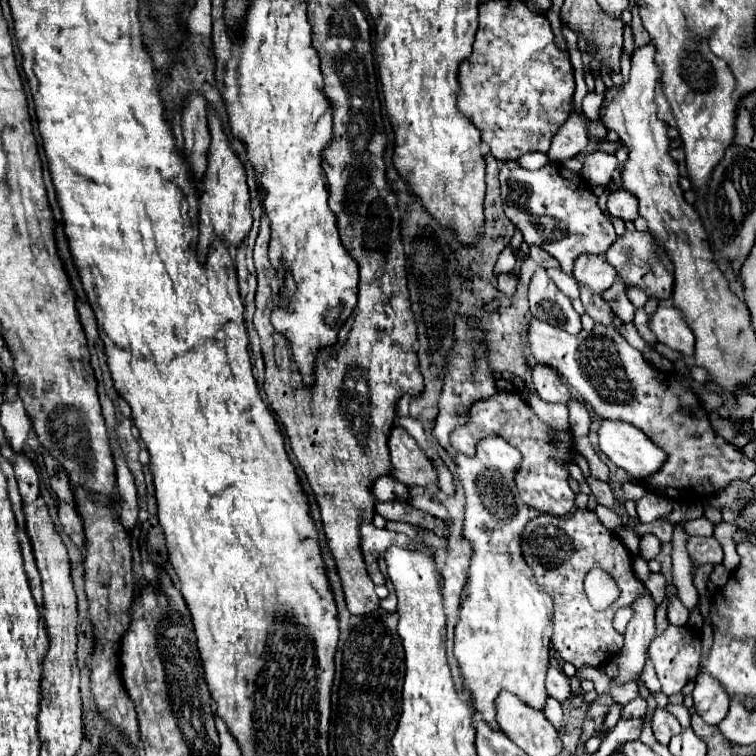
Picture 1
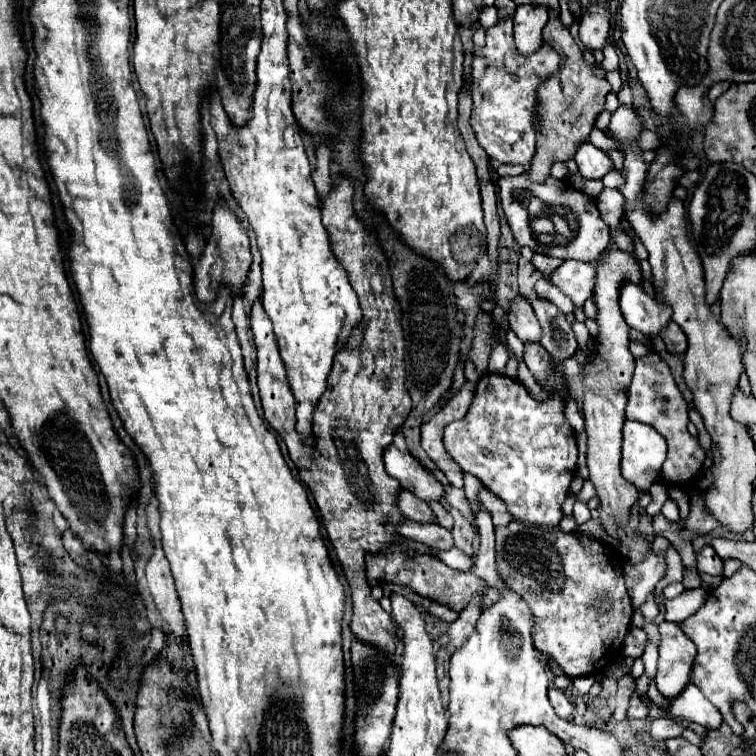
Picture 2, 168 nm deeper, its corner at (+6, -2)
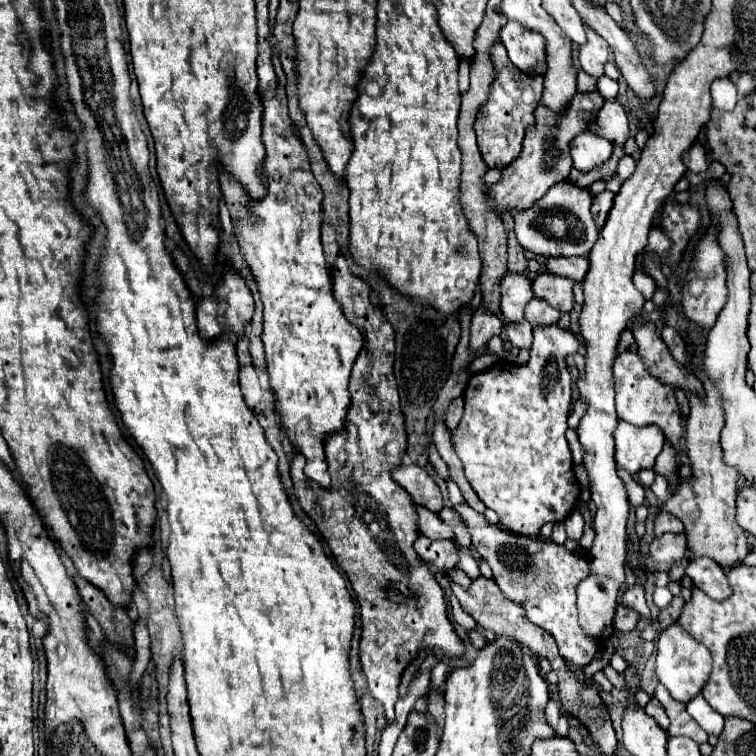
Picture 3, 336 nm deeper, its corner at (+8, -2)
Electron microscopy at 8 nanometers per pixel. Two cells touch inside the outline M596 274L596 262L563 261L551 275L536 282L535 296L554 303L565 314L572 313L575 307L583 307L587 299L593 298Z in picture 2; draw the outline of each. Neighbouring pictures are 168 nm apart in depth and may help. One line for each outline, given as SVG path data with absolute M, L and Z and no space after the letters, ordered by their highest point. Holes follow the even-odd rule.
M571 259L549 275L552 283L565 295L572 298L575 307L583 307L587 299L593 298L596 286L597 263Z
M549 276L541 277L534 288L535 296L539 296L541 299L547 299L551 303L554 303L556 307L560 308L565 314L572 313L575 305L571 297L565 295L560 288L556 287L555 283L549 279Z

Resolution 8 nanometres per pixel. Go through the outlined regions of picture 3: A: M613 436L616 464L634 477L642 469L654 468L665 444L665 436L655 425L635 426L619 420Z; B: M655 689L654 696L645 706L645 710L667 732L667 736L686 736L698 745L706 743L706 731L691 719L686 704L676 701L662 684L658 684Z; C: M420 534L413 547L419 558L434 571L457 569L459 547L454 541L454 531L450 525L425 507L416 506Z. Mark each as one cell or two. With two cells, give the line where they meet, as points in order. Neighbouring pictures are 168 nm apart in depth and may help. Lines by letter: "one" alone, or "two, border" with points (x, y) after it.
A: one
B: two, border (652, 696), (660, 703), (668, 717), (667, 731)
C: two, border (421, 534), (433, 539), (450, 538), (453, 540)

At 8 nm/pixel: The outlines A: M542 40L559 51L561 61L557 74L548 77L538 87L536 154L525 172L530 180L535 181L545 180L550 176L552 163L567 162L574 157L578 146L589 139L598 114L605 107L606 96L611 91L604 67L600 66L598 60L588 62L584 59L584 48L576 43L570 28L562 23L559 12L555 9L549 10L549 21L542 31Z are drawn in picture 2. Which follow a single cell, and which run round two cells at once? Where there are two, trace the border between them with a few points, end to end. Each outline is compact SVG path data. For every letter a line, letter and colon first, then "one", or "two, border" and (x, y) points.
A: one

